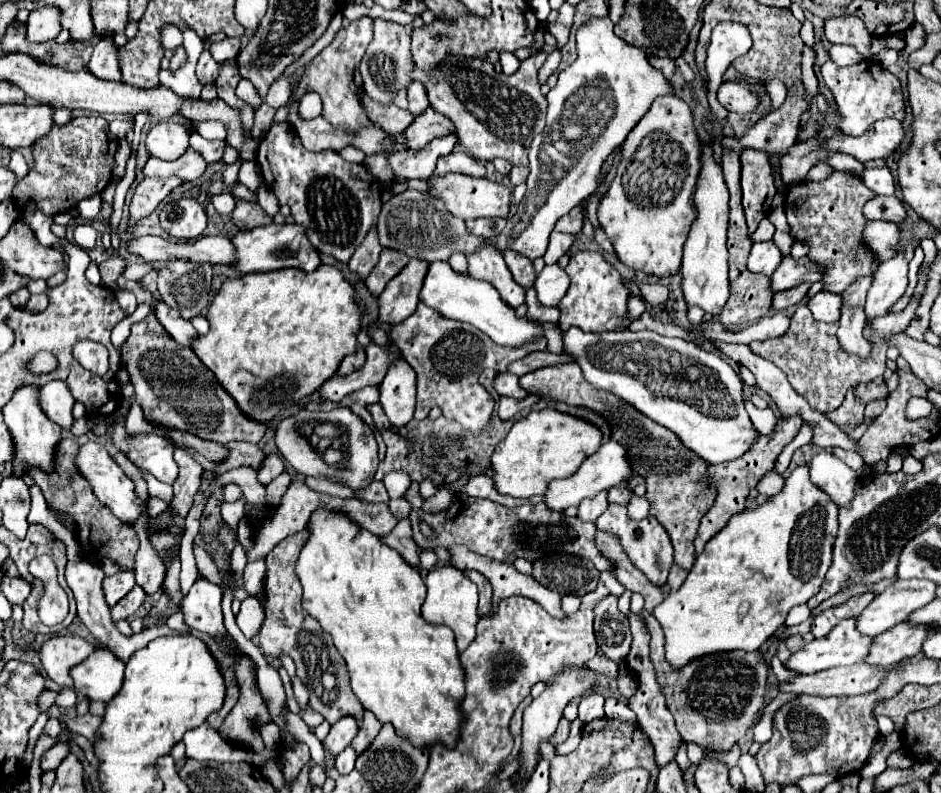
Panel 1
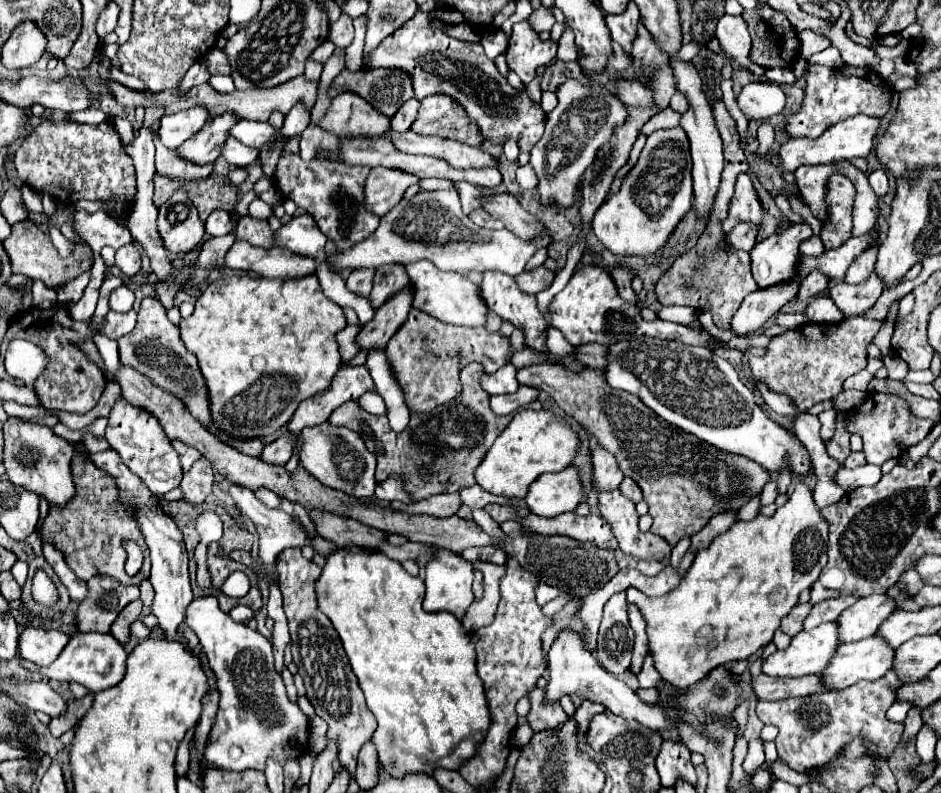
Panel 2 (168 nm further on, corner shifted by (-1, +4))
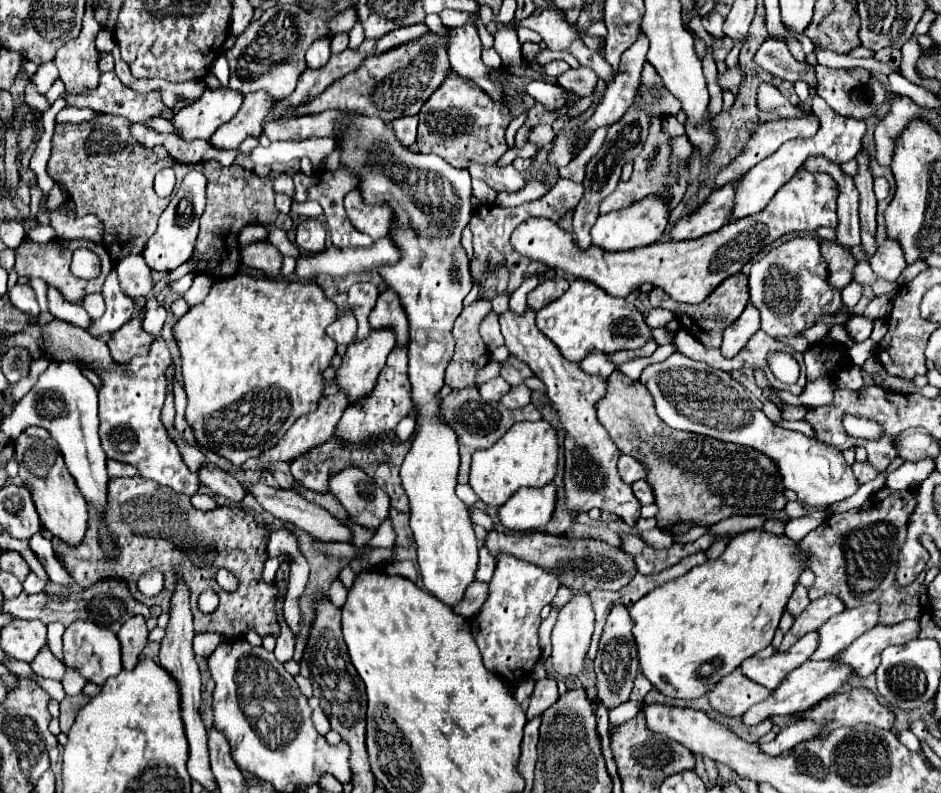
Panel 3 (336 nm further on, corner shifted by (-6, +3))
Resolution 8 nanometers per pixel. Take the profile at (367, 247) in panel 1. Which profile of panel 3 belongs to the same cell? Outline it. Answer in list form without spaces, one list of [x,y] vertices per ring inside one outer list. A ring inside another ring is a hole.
[[[358,282],[348,292],[348,304],[352,308],[352,314],[358,320],[356,340],[368,336],[368,332],[370,332],[368,316],[370,316],[370,310],[374,308],[376,298],[378,298],[378,288],[372,282]]]

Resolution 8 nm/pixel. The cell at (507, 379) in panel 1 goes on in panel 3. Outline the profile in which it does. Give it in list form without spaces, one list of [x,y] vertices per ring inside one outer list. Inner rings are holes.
[[[498,376],[480,386],[480,396],[482,396],[482,400],[492,402],[492,400],[500,400],[508,390],[510,390],[510,384],[502,376]]]

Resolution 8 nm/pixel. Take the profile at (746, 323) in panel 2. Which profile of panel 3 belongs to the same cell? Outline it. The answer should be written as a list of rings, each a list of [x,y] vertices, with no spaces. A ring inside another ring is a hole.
[[[748,304],[740,314],[740,318],[734,324],[730,324],[728,330],[724,330],[724,340],[720,346],[722,354],[728,358],[736,356],[746,346],[750,336],[758,330],[760,330],[760,312],[756,310],[754,304]]]

